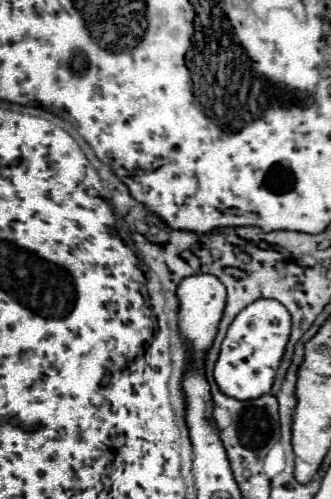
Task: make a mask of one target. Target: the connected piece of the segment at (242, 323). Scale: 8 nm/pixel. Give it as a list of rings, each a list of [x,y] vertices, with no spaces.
[[[256,300],[246,306],[230,324],[222,342],[220,358],[214,366],[214,378],[222,392],[238,400],[252,400],[272,388],[280,358],[290,336],[290,312],[278,300]]]

